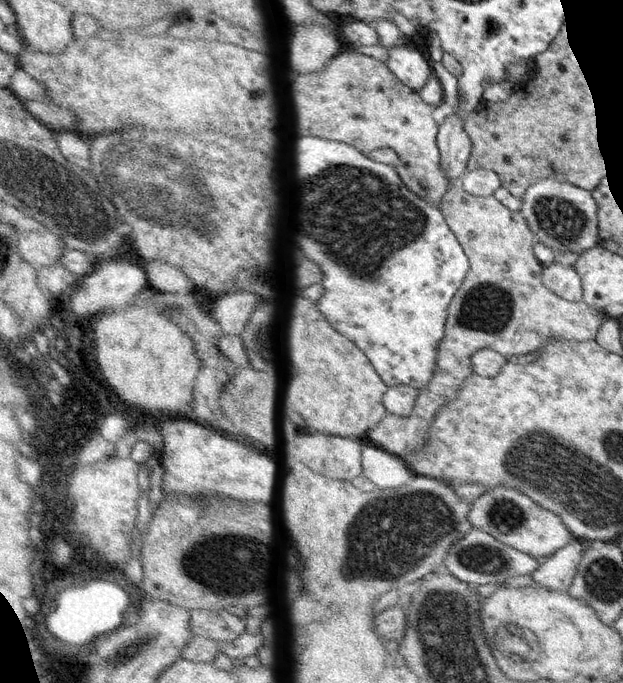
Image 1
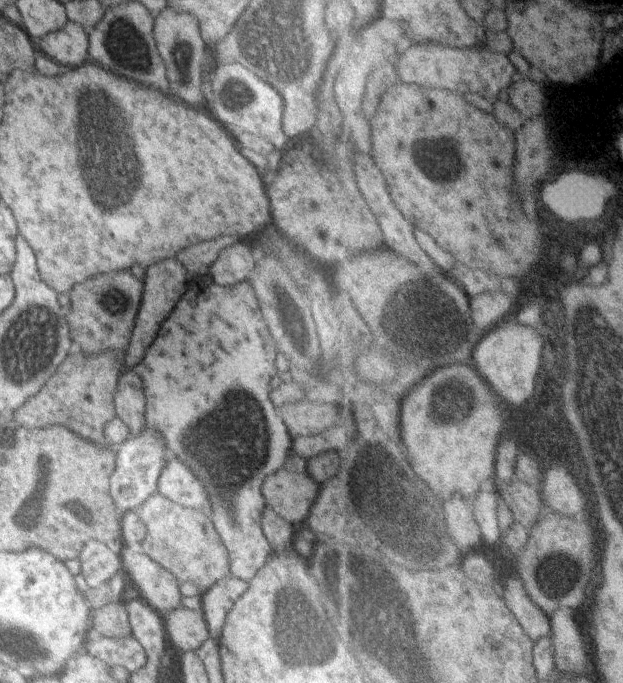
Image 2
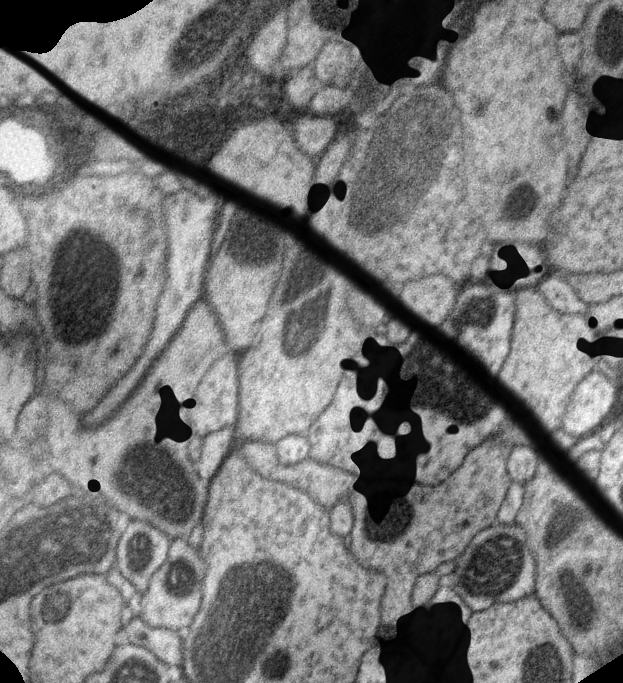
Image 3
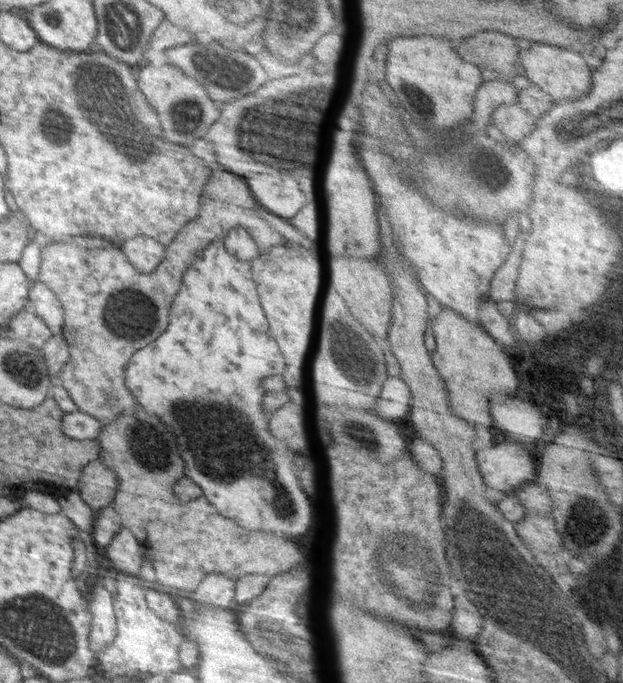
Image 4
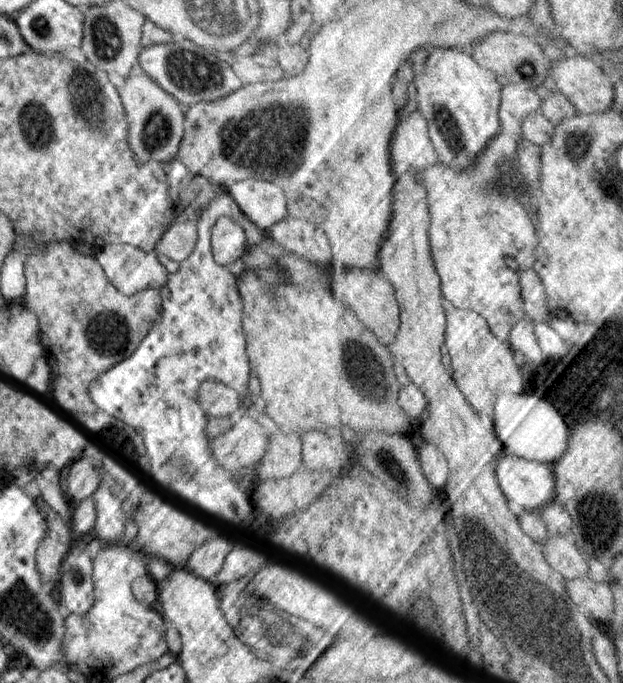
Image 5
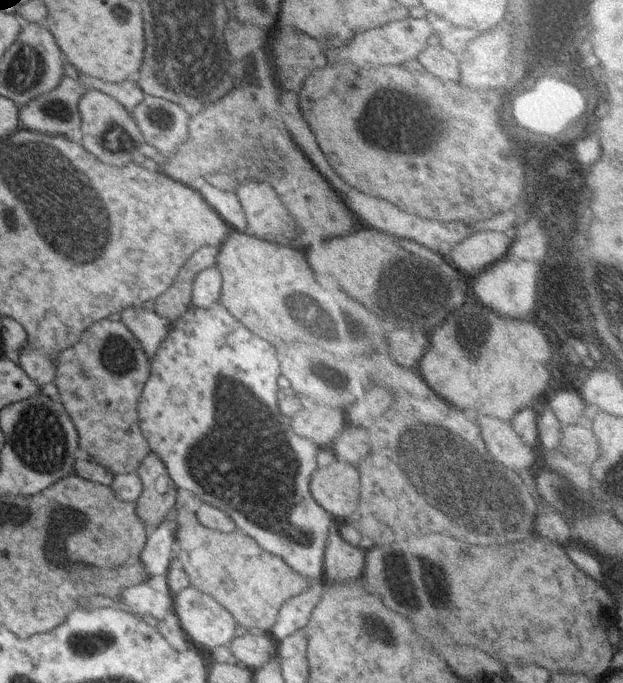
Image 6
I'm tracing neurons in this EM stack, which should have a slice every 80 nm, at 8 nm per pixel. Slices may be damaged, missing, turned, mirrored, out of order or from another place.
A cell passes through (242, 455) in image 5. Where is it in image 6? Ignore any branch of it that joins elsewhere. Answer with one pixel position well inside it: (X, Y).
(320, 425)

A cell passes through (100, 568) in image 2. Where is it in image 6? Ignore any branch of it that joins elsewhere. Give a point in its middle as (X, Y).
(144, 599)

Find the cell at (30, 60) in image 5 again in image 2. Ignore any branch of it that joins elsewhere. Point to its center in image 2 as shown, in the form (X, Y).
(102, 174)

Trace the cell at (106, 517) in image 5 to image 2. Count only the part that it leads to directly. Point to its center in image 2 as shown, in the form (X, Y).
(153, 583)

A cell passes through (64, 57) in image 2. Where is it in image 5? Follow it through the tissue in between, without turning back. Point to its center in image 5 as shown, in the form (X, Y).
(48, 25)

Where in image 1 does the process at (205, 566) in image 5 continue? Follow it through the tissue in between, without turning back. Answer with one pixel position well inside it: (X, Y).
(314, 46)

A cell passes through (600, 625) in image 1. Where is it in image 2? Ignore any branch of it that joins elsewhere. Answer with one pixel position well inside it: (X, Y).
(216, 0)

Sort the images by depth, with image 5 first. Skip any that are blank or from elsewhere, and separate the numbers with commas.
5, 4, 1, 3, 6, 2

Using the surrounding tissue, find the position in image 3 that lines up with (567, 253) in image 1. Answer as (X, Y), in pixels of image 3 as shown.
(462, 584)

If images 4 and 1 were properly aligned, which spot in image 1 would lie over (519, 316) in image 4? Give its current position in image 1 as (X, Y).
(121, 442)

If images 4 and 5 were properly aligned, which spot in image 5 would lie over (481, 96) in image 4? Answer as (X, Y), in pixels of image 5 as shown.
(502, 100)

